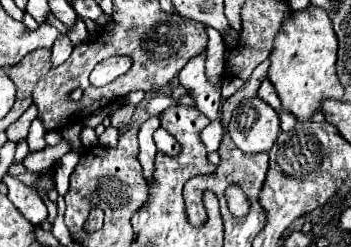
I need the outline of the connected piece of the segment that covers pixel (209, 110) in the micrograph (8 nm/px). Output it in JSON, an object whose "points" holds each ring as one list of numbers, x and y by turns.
{"points":[[200,55,196,59,190,59,186,63,186,67,180,71,178,79,180,79,180,85,186,87,186,91,194,99,196,107,200,107,200,111,206,117,210,117,212,121,218,119,222,95,220,95,220,91,216,91,212,87,212,83,206,81,206,75,204,75,204,55]]}

